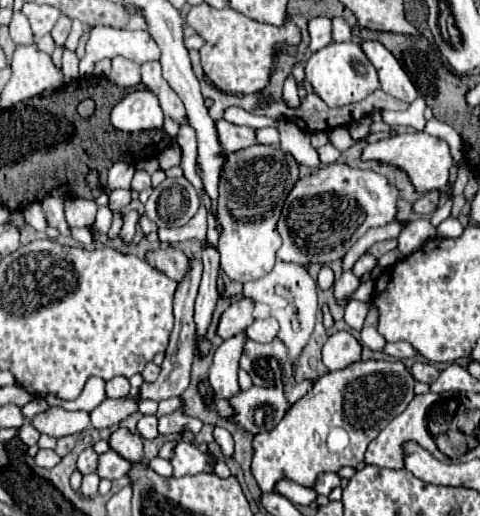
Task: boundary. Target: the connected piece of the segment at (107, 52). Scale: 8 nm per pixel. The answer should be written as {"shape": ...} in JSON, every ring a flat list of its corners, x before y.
{"shape":[[96,26,86,42,86,54,80,60,80,78,94,74,94,64,102,58,124,56,136,64,158,60,158,44,146,30,116,30]]}

